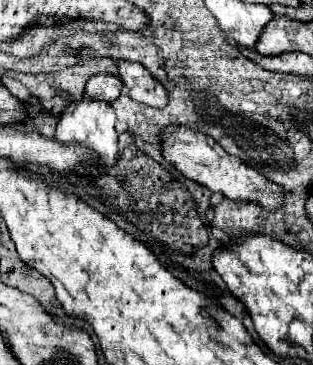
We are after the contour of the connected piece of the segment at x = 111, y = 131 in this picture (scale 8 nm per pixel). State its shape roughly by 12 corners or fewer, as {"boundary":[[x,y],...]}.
{"boundary":[[91,98],[67,104],[55,140],[97,152],[101,168],[119,158],[115,112]]}

